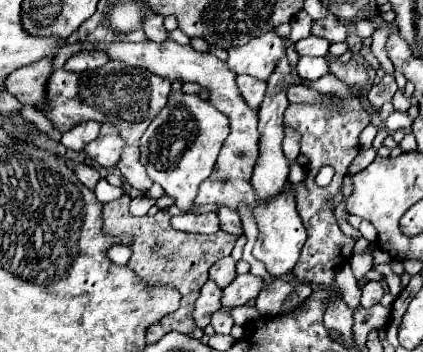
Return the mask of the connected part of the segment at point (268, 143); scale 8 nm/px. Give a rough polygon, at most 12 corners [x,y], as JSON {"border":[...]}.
{"border":[[288,58],[270,74],[260,104],[260,160],[252,184],[262,200],[282,192],[286,90],[300,84]]}

